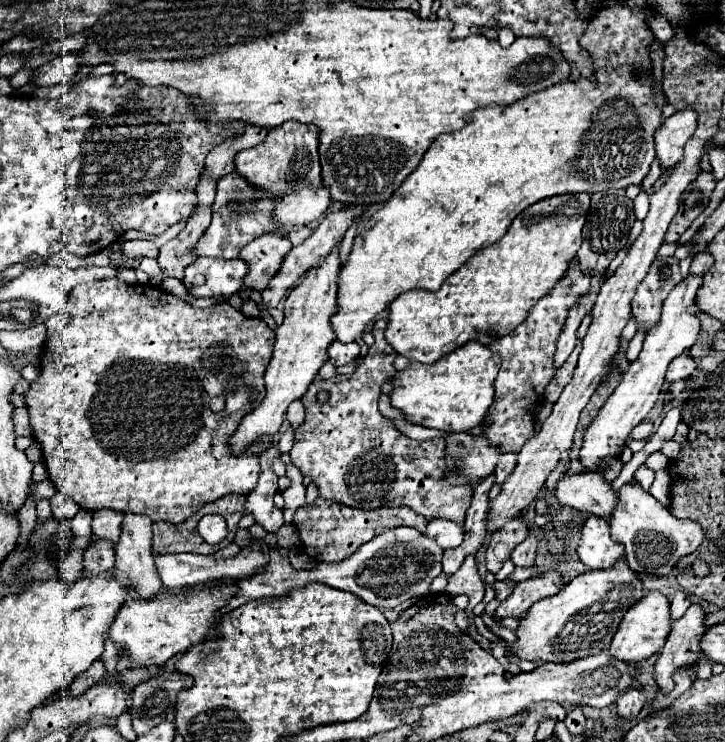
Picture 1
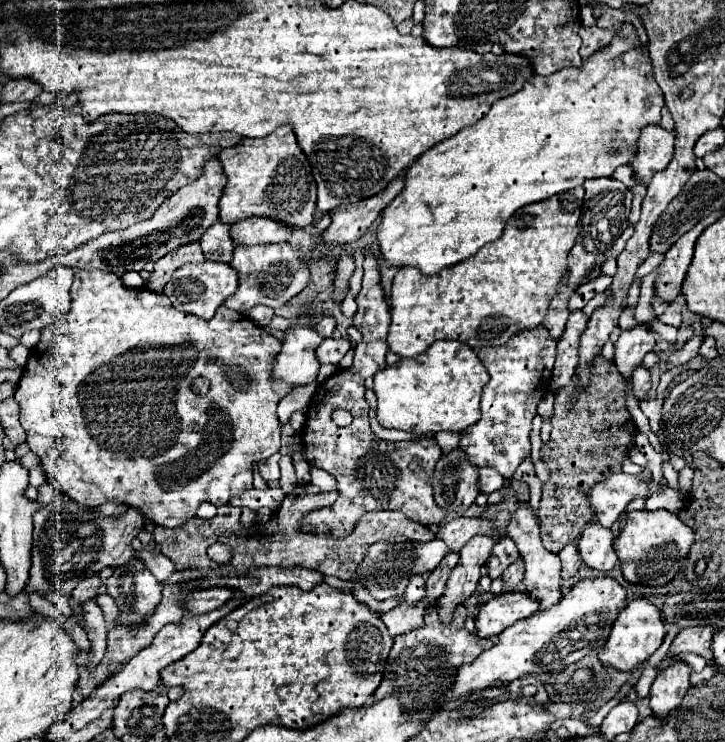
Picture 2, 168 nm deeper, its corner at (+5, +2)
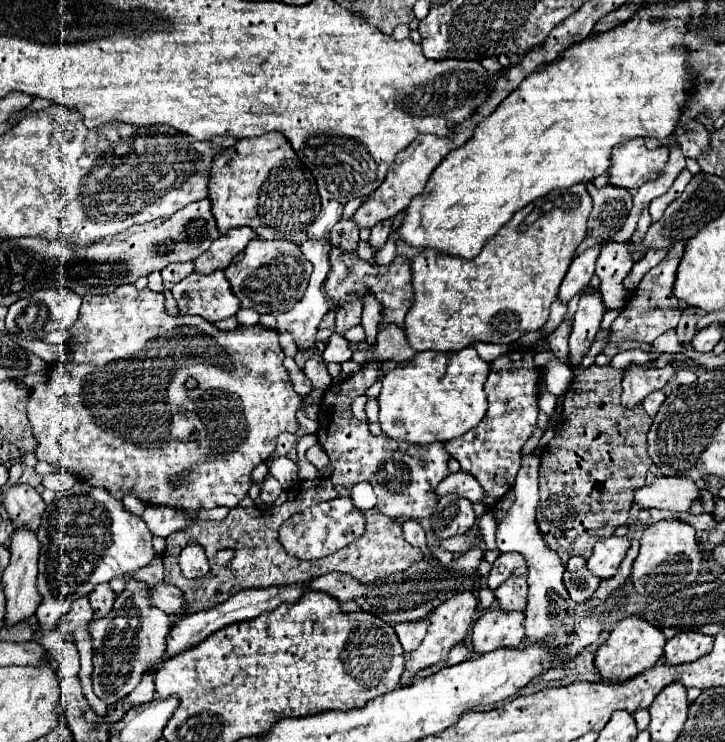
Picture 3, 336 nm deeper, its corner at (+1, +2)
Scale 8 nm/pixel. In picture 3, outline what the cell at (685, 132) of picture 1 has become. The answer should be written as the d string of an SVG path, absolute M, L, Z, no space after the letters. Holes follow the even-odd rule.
M634 137L622 147L614 147L614 163L610 167L610 185L638 189L646 181L658 179L668 163L668 149L664 145L648 149L644 137Z

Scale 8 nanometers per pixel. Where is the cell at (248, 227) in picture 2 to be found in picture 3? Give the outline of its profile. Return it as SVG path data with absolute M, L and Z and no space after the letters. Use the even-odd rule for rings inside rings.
M234 227L220 239L216 239L206 253L202 253L194 263L198 273L210 273L216 269L226 269L238 253L246 249L246 245L256 237L254 229L250 227Z

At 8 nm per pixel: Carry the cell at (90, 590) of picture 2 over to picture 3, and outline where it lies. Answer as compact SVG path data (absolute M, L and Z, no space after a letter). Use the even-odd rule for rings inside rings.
M86 595L86 597L80 597L72 603L72 609L64 617L64 621L68 621L70 627L76 627L76 625L82 625L82 623L90 621L92 617L94 617L94 613L92 613L92 607L90 607L90 599Z

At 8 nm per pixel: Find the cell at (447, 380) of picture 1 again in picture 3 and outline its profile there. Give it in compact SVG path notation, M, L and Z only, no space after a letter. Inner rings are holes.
M474 347L460 351L422 351L412 359L396 365L382 379L380 425L382 433L408 443L434 443L450 441L472 427L476 427L488 409L484 383L490 373L490 365L482 361Z

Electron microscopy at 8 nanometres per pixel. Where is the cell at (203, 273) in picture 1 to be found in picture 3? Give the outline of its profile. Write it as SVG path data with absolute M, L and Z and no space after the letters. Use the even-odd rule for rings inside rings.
M222 269L208 275L188 275L174 285L172 297L176 299L180 313L200 315L210 323L230 319L240 311L240 303Z

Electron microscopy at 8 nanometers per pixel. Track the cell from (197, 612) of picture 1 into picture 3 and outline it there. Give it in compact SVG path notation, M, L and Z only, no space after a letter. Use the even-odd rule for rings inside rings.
M108 583L98 585L90 595L90 605L94 609L94 617L106 617L112 611L112 603L114 603L114 591L110 589Z

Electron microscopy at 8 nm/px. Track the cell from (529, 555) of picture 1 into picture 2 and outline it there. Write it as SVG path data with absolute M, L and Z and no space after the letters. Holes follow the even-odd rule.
M520 557L518 561L514 561L514 563L502 573L502 581L504 581L504 585L506 585L506 591L516 591L518 585L520 585L520 581L522 581L522 577L524 577L524 561L522 561L522 557Z

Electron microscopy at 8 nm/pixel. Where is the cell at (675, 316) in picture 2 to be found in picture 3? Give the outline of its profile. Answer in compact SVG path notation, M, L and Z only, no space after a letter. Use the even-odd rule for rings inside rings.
M670 329L666 331L664 335L660 335L654 343L652 343L652 361L656 359L658 353L682 353L684 349L678 345L678 339L676 339L676 331Z

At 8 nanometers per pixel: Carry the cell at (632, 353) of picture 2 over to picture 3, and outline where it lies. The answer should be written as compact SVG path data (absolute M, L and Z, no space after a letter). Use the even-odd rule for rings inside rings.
M675 362L667 364L663 368L646 367L646 365L638 365L638 363L630 363L624 369L624 379L622 379L622 403L626 403L628 407L634 403L642 403L642 399L652 393L658 391L666 385L666 383L676 373Z

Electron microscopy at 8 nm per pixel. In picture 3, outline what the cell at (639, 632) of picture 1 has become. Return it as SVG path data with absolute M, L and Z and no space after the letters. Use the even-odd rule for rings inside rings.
M630 615L614 625L608 641L598 649L594 663L604 679L626 681L654 667L658 659L664 655L664 645L666 645L666 637L658 627L654 627L652 623L646 623L646 619L640 615Z

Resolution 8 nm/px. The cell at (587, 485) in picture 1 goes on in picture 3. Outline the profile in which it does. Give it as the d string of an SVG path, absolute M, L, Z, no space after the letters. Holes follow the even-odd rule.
M658 475L650 485L634 489L634 503L640 507L688 511L694 499L698 499L698 487L686 475Z

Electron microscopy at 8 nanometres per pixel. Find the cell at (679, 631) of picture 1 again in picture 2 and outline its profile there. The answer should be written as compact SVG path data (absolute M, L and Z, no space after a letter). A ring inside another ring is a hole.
M676 661L672 667L660 671L650 689L650 709L658 719L664 719L678 703L682 703L686 691L690 689L690 667Z

